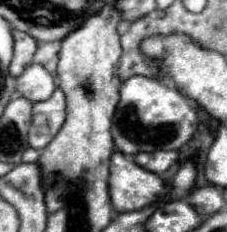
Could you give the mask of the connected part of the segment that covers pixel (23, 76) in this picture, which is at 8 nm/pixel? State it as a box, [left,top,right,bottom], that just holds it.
[16,63,56,103]

